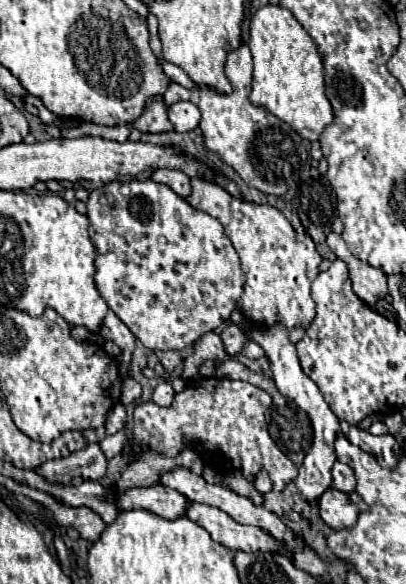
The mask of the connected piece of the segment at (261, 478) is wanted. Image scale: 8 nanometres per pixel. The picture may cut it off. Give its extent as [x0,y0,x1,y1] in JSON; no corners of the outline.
[255,471,271,495]

